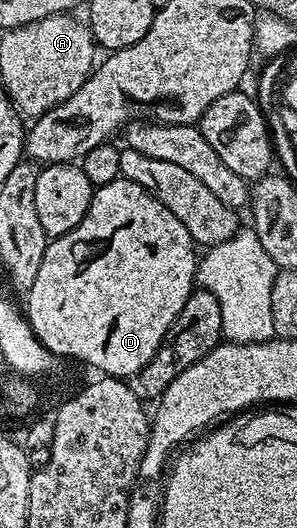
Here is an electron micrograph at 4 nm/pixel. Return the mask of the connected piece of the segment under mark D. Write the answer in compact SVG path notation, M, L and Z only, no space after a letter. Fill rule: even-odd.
M118 178L95 188L92 192L90 209L86 209L86 217L82 217L82 221L78 221L78 225L70 229L70 233L57 235L49 242L42 257L42 265L38 265L38 277L34 277L34 285L26 293L28 299L26 318L37 340L54 354L64 356L69 361L81 359L82 362L97 367L105 376L127 380L138 374L152 360L170 325L176 320L178 313L182 313L182 305L186 305L194 290L197 266L198 247L193 243L186 225L182 225L182 221L178 221L178 217L174 217L174 213L170 213L170 209L166 209L166 205L162 205L162 201L157 199L152 191L142 189L142 185L129 179Z

